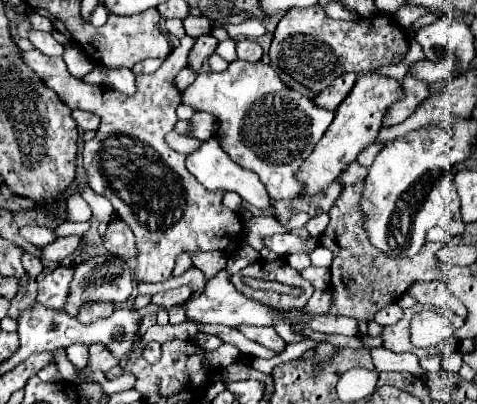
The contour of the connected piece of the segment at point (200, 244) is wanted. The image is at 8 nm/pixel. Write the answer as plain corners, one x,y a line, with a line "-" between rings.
183,37
181,45
167,57
161,69
151,75
139,75
133,95
75,79
61,57
43,57
37,49
21,51
23,63
35,71
69,109
83,109
101,117
97,137
85,143
83,165
89,187
113,203
115,213
137,237
137,281
157,283
171,279
179,253
193,257
193,253
223,251
231,255
239,249
245,235
239,213
223,205
223,191
207,191
199,185
185,169
185,155
175,153
163,141
165,135
173,131
177,123
175,109
181,105
181,91
175,89
173,79
187,67
187,55
193,43
193,37

